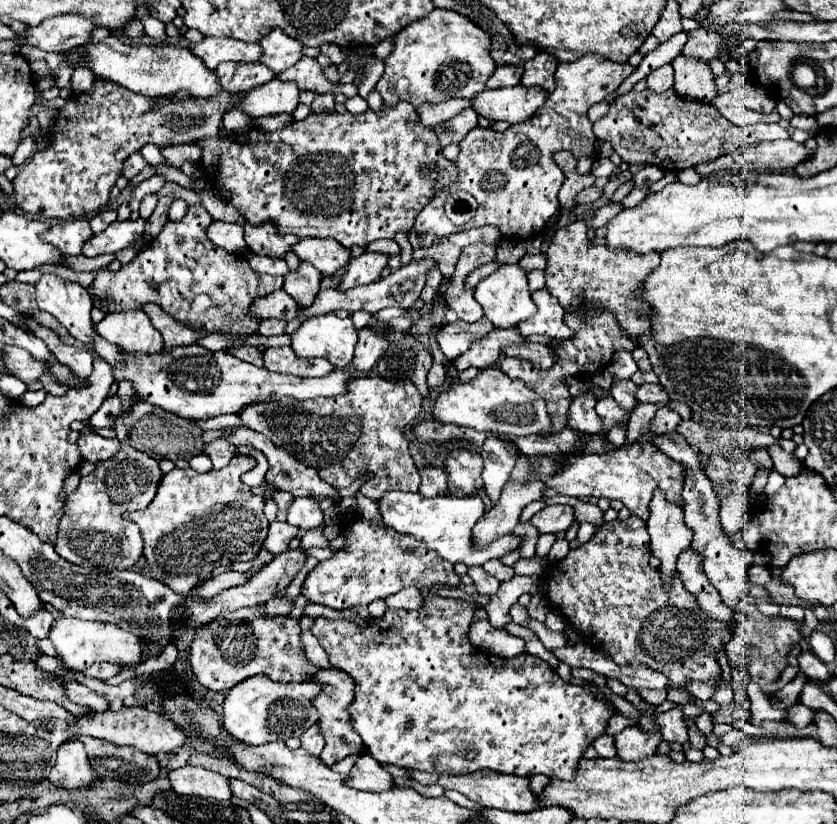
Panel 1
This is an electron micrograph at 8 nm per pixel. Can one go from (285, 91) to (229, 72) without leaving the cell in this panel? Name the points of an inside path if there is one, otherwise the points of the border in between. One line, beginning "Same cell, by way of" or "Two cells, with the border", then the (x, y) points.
Two cells, with the border (238, 95), (241, 92), (251, 91), (256, 87), (261, 87), (262, 85), (268, 83), (268, 81), (277, 78)

